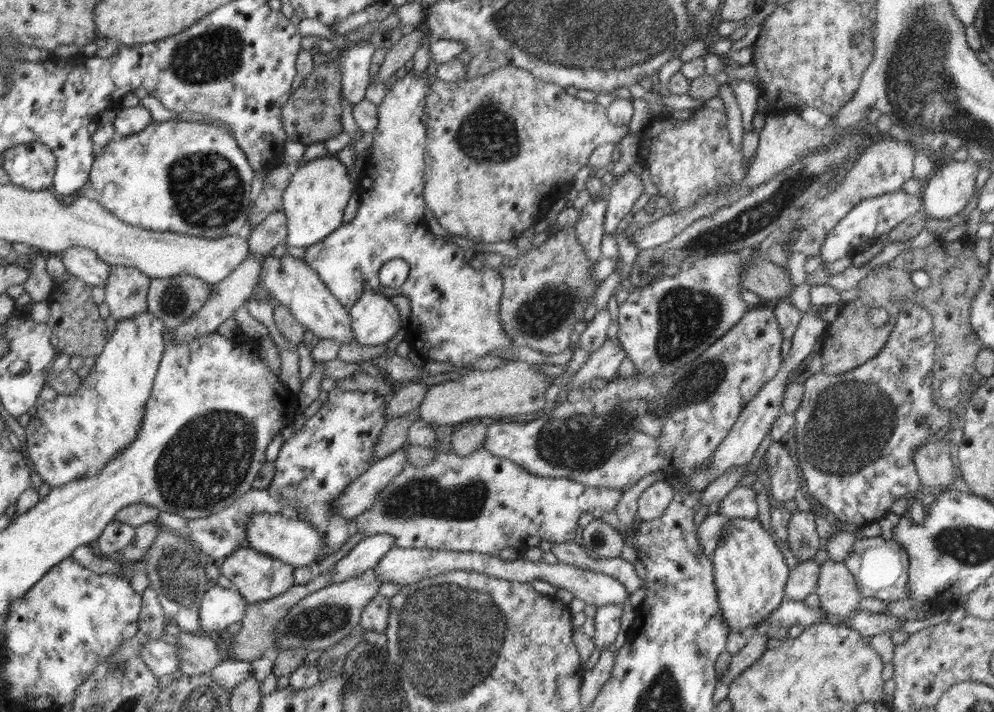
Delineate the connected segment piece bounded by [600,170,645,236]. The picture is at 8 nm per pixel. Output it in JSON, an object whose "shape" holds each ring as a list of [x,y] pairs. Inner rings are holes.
{"shape":[[[632,170],[626,171],[620,177],[614,176],[609,172],[601,172],[603,184],[610,187],[610,194],[607,195],[607,209],[605,212],[605,219],[603,224],[603,229],[608,235],[616,235],[616,227],[622,218],[624,218],[629,212],[634,202],[644,194],[644,185],[642,185],[642,179],[637,174],[634,174]]]}

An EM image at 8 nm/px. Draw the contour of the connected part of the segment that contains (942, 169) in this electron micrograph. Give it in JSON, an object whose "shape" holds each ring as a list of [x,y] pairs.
{"shape":[[[968,157],[964,161],[956,161],[950,158],[949,161],[938,165],[937,171],[930,177],[930,180],[924,184],[924,189],[920,197],[923,199],[923,206],[928,217],[947,219],[955,214],[962,212],[970,198],[974,194],[975,180],[977,177],[978,163]]]}

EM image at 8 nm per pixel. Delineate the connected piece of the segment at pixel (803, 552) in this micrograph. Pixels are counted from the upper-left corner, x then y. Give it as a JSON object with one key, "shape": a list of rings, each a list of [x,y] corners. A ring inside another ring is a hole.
{"shape":[[[796,510],[787,526],[787,547],[798,561],[812,559],[823,546],[817,533],[815,516]]]}

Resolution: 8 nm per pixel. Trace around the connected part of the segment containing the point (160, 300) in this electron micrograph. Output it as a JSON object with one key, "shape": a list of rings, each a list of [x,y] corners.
{"shape":[[[192,275],[152,278],[147,294],[147,310],[154,313],[170,332],[196,314],[210,293],[211,285]]]}

